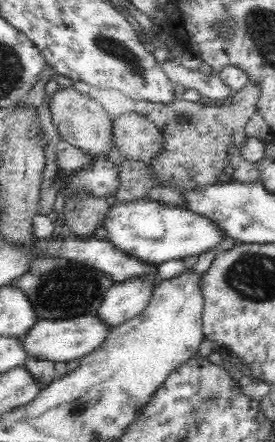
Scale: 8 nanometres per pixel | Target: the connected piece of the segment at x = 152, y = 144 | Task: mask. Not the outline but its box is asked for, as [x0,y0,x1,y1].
[112,111,162,163]

